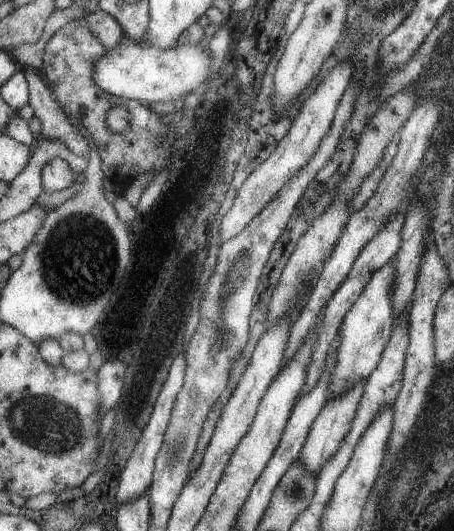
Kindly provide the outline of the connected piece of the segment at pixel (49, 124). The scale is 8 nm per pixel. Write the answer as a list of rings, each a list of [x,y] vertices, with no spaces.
[[[29,70],[25,73],[29,84],[30,103],[35,111],[35,117],[41,123],[39,138],[60,141],[70,152],[83,154],[87,151],[87,140],[70,122],[63,106],[57,102],[54,92],[43,84],[43,78],[37,72]]]

